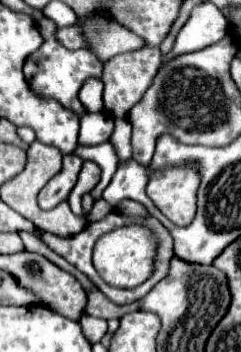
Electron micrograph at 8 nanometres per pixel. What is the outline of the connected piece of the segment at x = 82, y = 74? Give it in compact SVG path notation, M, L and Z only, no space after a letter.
M43 18L39 22L39 30L41 30L45 42L43 42L43 46L35 54L31 54L27 58L27 62L23 66L25 82L29 84L29 88L31 88L33 94L39 94L41 98L53 98L63 108L67 108L67 110L75 112L77 116L81 116L85 112L85 106L81 104L81 100L77 96L79 94L79 88L83 86L85 78L89 78L89 76L99 78L101 68L103 68L103 62L97 60L95 54L91 54L87 50L75 50L75 52L71 52L71 50L59 46L55 42L55 30L57 28L55 28L55 24L51 20Z

